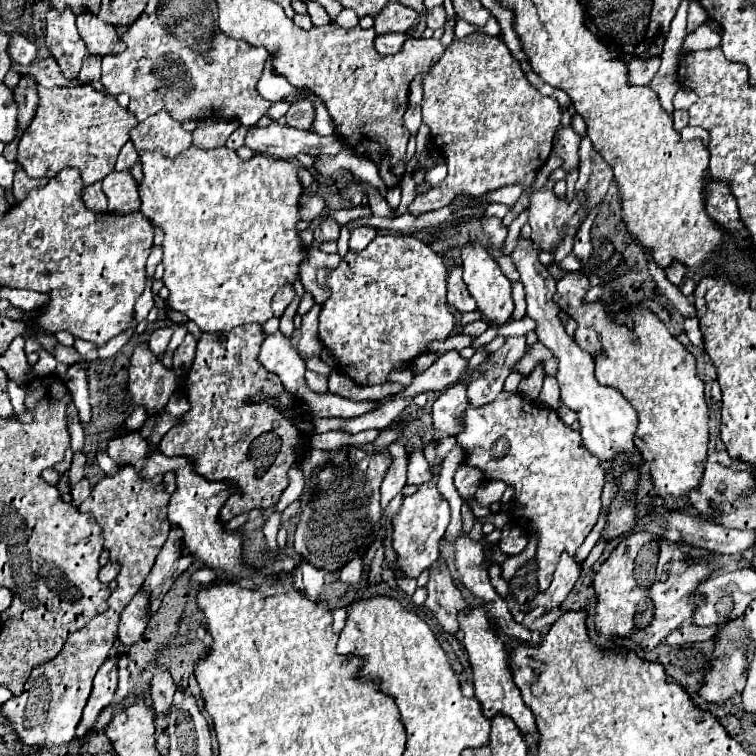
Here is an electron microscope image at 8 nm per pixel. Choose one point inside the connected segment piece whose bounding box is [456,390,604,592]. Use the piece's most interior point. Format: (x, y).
(557, 484)

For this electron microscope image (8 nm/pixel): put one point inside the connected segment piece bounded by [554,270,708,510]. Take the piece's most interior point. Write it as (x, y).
(655, 373)

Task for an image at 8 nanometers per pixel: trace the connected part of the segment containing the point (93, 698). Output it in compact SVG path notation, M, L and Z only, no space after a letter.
M118 652L114 656L108 656L106 662L102 664L102 668L96 672L94 690L88 698L86 708L84 708L82 720L80 720L78 730L76 730L76 738L86 736L92 730L92 724L96 722L100 710L104 706L112 704L112 696L114 696L114 690L116 690L116 684L118 684L118 660L120 658L122 658L122 652Z

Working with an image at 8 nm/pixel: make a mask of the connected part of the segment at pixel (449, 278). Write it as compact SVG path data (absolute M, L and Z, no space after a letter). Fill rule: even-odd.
M460 264L446 266L446 288L448 288L448 304L454 306L458 312L476 310L474 296L470 296L470 290L462 282L462 266Z

